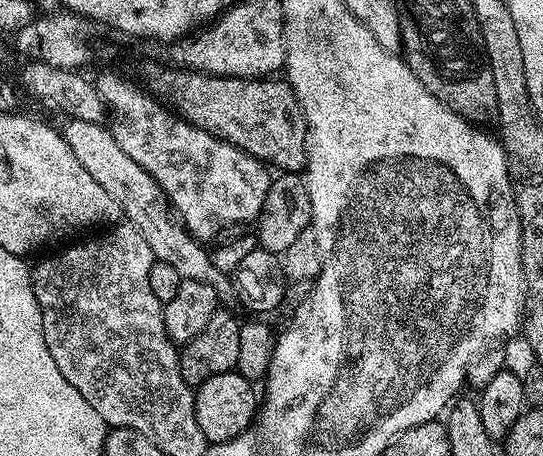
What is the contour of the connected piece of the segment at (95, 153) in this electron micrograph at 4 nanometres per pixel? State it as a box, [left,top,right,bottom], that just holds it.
[62,118,231,295]

